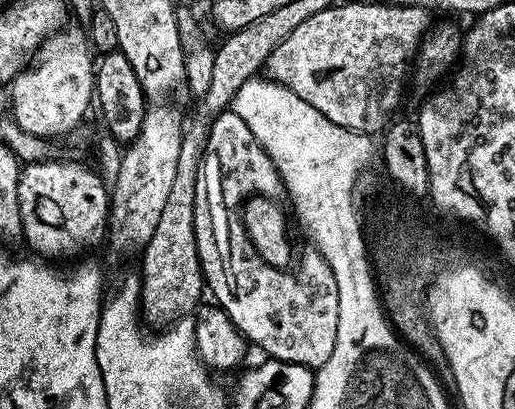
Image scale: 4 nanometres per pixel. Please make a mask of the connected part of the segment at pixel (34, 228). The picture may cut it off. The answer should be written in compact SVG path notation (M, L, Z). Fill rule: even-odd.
M38 161L26 164L19 176L19 204L23 239L32 247L36 256L47 261L71 259L94 243L104 242L109 227L109 187L93 170L86 171L77 163L45 163Z

